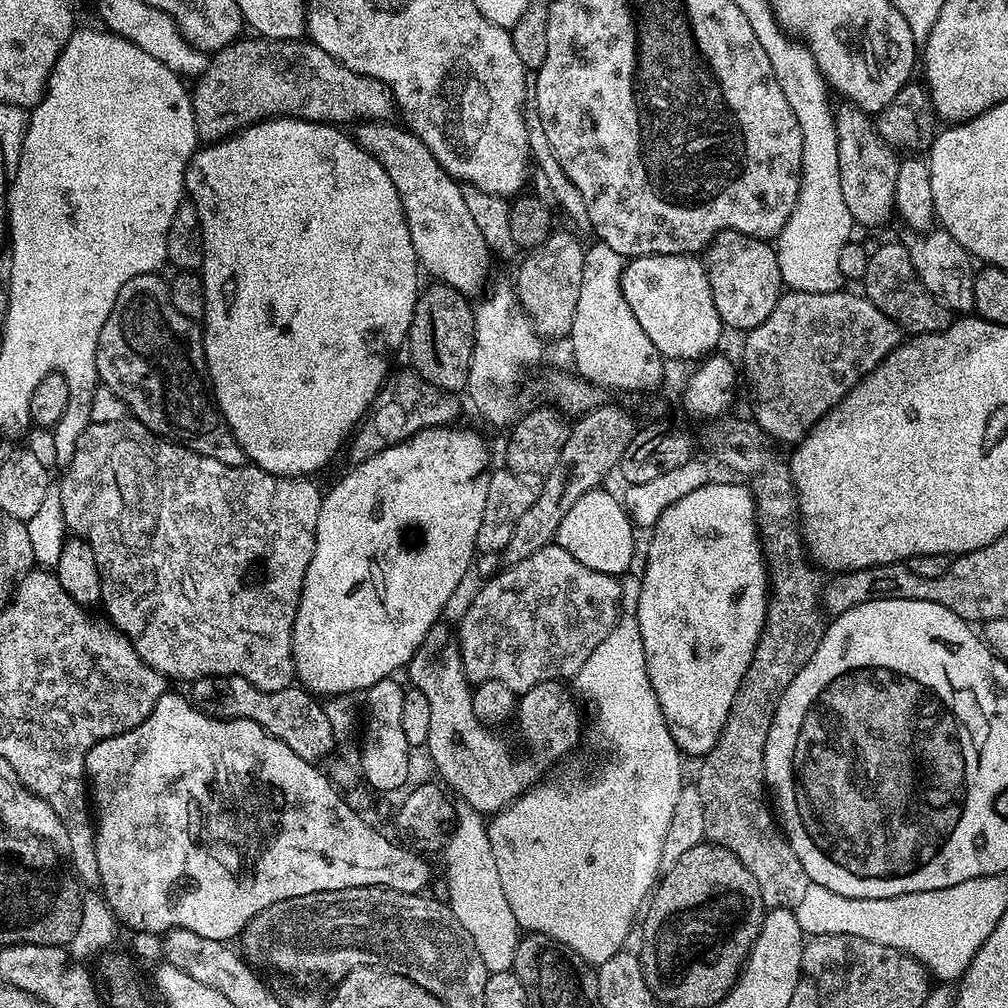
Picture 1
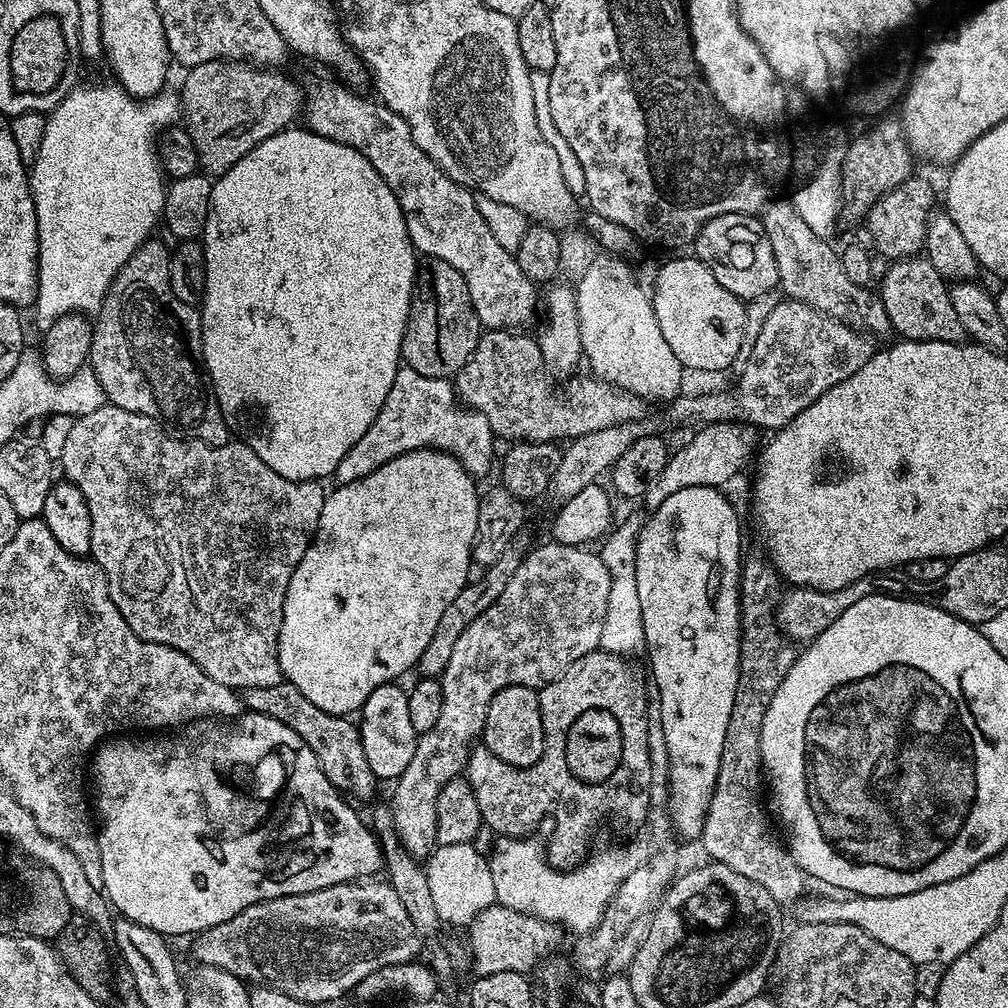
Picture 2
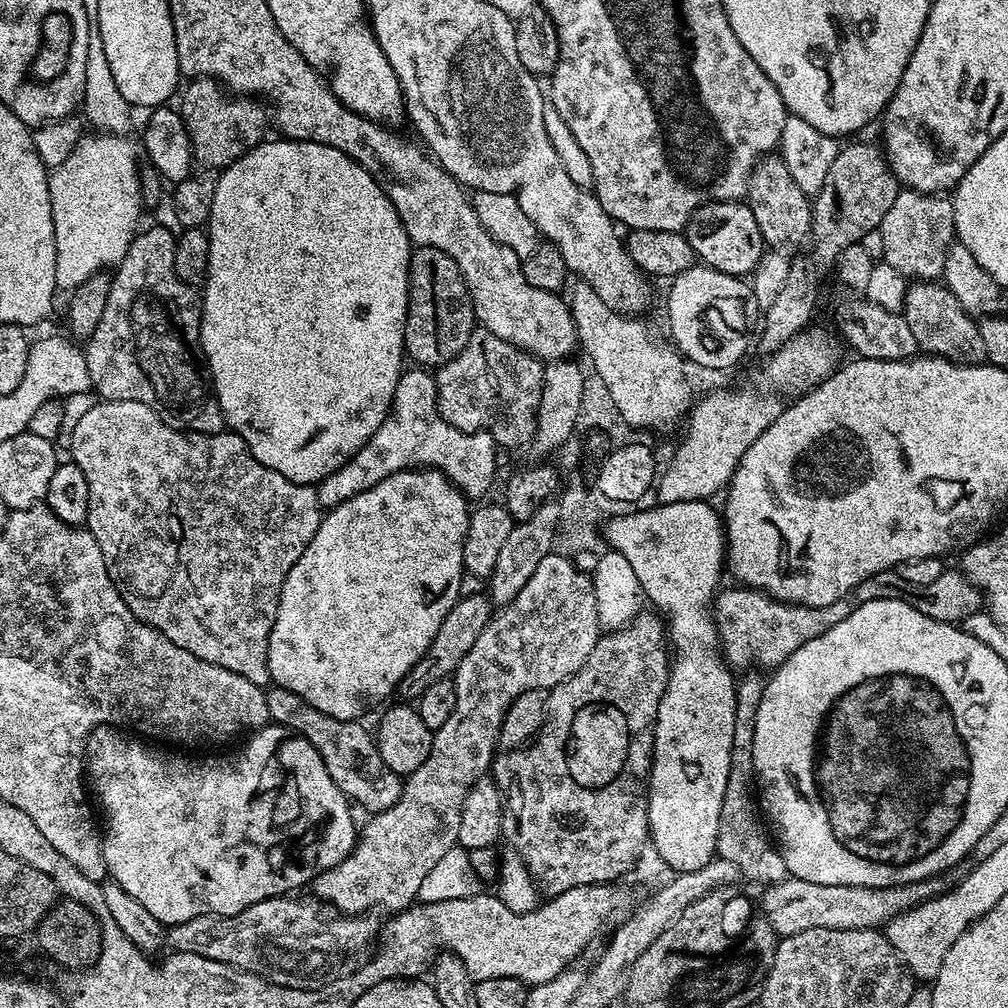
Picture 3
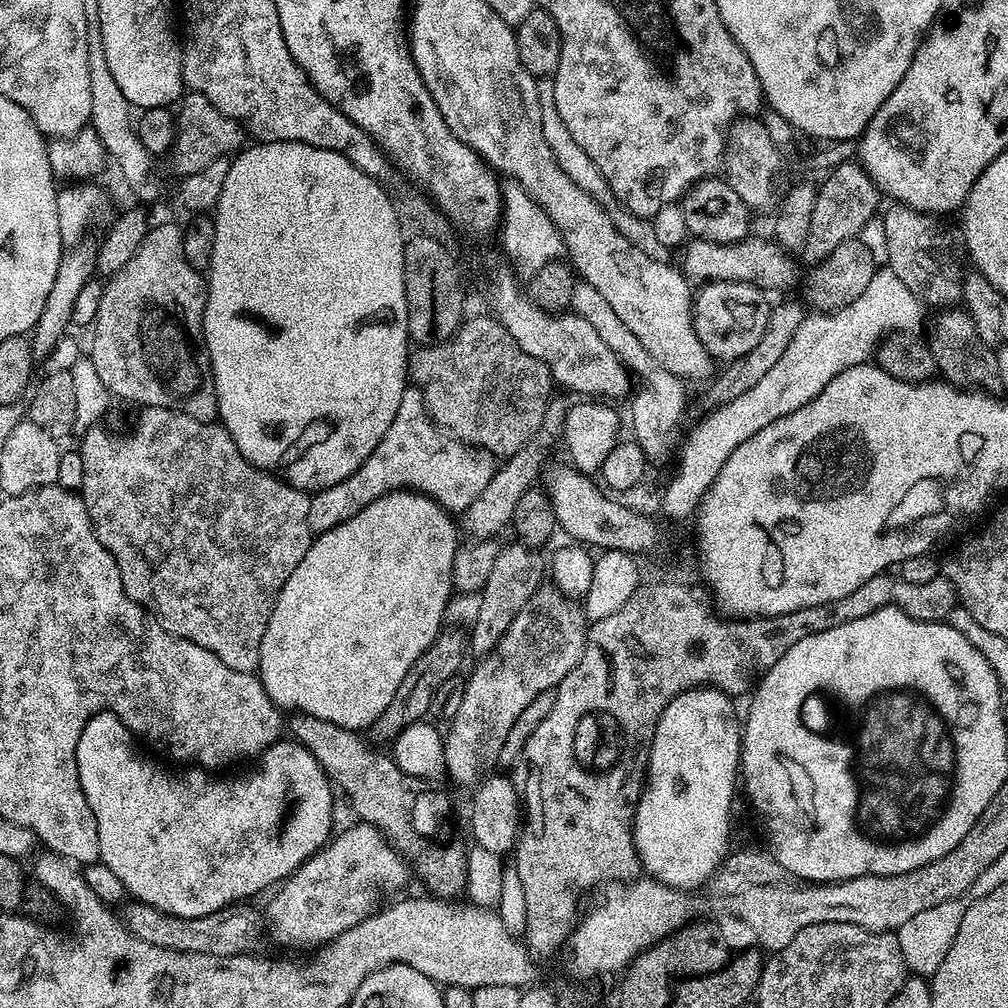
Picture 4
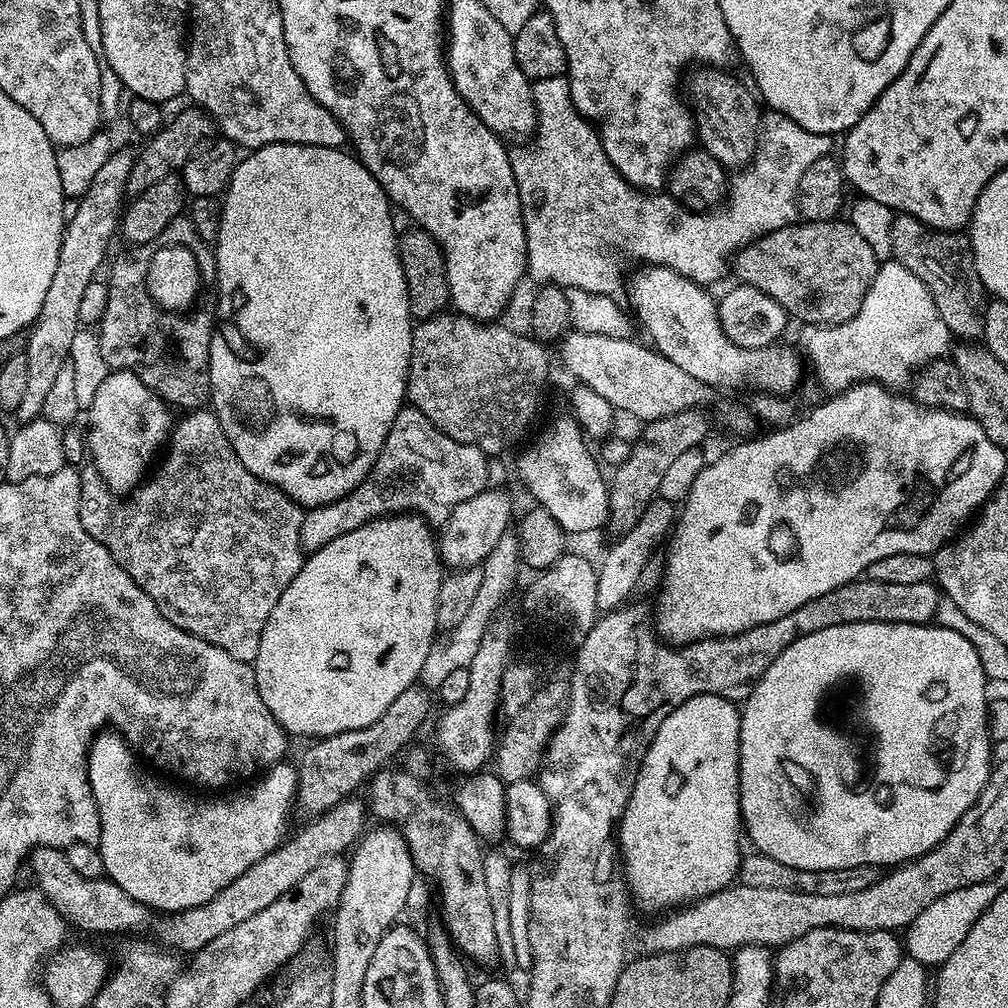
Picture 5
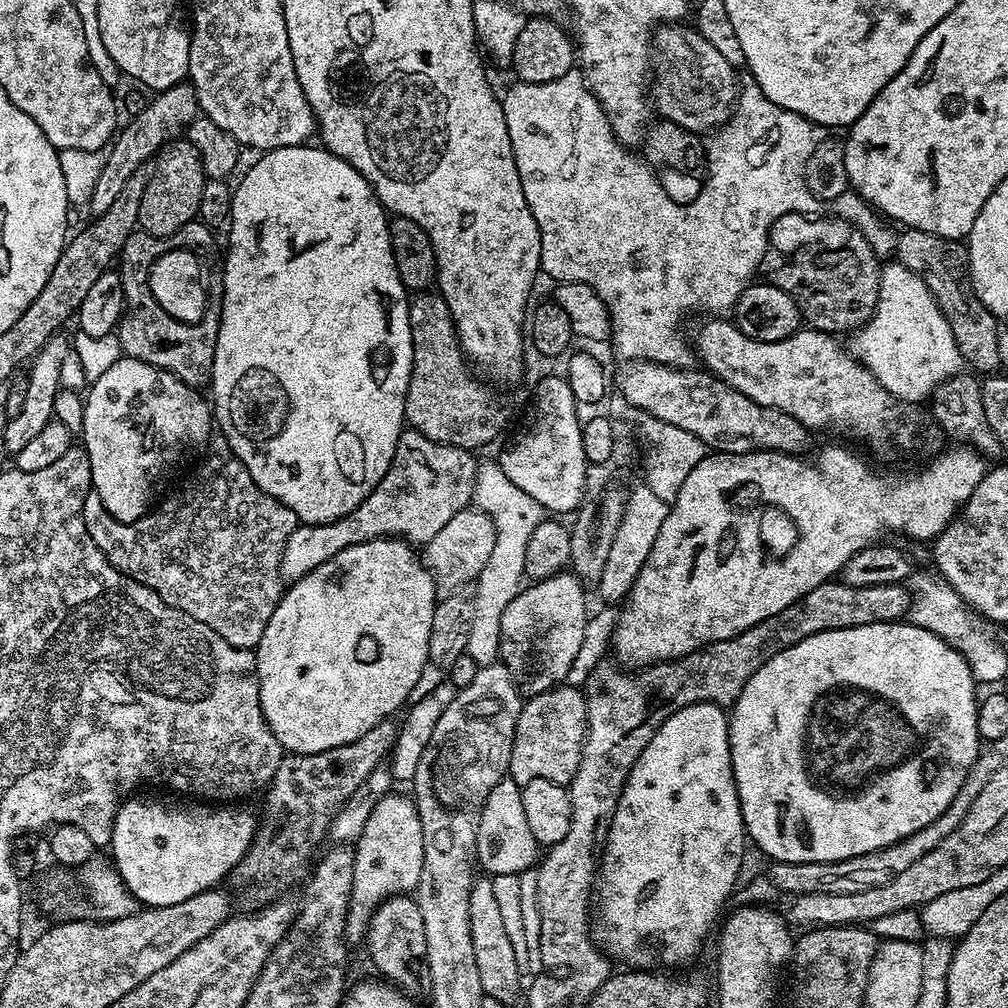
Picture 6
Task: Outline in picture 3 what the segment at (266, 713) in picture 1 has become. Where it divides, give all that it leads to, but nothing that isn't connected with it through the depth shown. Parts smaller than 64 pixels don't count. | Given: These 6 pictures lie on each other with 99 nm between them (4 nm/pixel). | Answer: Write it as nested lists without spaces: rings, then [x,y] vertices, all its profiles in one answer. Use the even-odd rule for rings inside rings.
[[[275,686],[267,689],[266,706],[268,719],[273,725],[289,729],[298,736],[304,736],[306,742],[310,742],[310,746],[318,750],[338,790],[342,790],[349,801],[356,803],[357,800],[365,808],[365,813],[384,812],[400,801],[404,789],[401,777],[390,771],[382,762],[373,733],[369,729],[367,732],[362,726],[363,723],[330,718],[322,714],[322,710],[310,706],[310,702],[298,698],[298,694]]]

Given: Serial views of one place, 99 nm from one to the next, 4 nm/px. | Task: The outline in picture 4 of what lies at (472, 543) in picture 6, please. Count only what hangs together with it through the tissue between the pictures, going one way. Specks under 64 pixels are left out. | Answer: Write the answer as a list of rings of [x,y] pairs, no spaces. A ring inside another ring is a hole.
[[[556,398],[549,399],[548,407],[544,410],[544,421],[542,426],[538,426],[536,435],[497,467],[486,490],[482,490],[482,494],[478,494],[478,498],[474,498],[474,502],[470,502],[468,509],[462,513],[462,532],[463,535],[465,532],[465,537],[496,538],[503,528],[507,529],[511,525],[514,510],[518,510],[518,498],[522,498],[522,494],[526,494],[530,488],[537,487],[542,476],[540,463],[543,462],[544,455],[563,437],[568,407],[567,403]]]

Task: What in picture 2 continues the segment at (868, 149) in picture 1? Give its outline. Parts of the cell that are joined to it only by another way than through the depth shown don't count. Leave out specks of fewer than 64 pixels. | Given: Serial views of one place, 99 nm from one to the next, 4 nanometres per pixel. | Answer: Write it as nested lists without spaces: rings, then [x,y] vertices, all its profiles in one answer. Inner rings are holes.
[[[913,178],[902,182],[894,190],[890,190],[876,201],[873,208],[868,209],[866,225],[872,235],[871,247],[877,253],[888,256],[889,261],[903,260],[905,256],[915,256],[924,248],[924,239],[928,233],[928,222],[933,215],[932,203],[938,196],[924,180]]]

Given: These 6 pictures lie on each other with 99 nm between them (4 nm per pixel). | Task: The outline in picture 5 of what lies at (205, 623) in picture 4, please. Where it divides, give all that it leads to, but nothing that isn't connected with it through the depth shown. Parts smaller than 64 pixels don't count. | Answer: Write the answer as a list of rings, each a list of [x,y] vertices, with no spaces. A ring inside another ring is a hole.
[[[188,410],[181,416],[184,417],[181,420],[179,417],[172,425],[166,451],[163,453],[164,461],[162,461],[163,456],[159,461],[160,469],[156,473],[153,471],[152,480],[151,476],[145,479],[125,499],[128,500],[125,504],[116,504],[117,493],[112,492],[106,486],[106,482],[102,480],[102,474],[95,467],[84,466],[79,469],[82,526],[86,530],[86,534],[90,534],[90,538],[94,538],[99,544],[106,546],[106,550],[110,550],[110,554],[116,559],[118,566],[122,566],[122,570],[126,570],[126,574],[130,574],[130,578],[134,578],[134,582],[141,590],[156,603],[160,613],[170,622],[174,622],[174,626],[226,650],[226,654],[230,654],[234,658],[252,662],[255,661],[258,654],[258,642],[262,642],[262,630],[266,626],[266,618],[270,618],[270,610],[274,610],[274,606],[278,606],[278,598],[282,598],[286,586],[290,586],[290,582],[300,573],[300,567],[305,562],[306,553],[300,547],[300,527],[304,512],[300,505],[296,504],[282,490],[278,490],[273,484],[268,484],[262,478],[250,474],[250,470],[246,470],[246,466],[242,466],[238,454],[234,454],[234,446],[230,446],[230,438],[226,438],[226,434],[222,430],[222,422],[218,422],[215,412]]]

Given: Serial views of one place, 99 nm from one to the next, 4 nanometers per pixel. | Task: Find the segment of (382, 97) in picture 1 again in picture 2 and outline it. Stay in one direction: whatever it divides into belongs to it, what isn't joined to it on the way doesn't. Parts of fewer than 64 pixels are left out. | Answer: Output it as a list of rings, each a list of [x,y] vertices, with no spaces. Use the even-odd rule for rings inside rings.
[[[211,60],[210,62],[202,62],[198,66],[187,69],[187,71],[183,73],[185,75],[184,89],[179,89],[178,92],[179,99],[182,101],[182,120],[188,129],[190,138],[194,142],[194,150],[200,159],[199,167],[203,169],[205,173],[219,174],[230,170],[230,166],[234,166],[234,162],[238,162],[244,158],[246,154],[250,154],[250,150],[254,150],[254,146],[266,142],[266,138],[270,138],[274,134],[283,132],[285,128],[289,127],[289,125],[295,121],[292,120],[295,116],[297,119],[297,117],[301,115],[306,99],[305,93],[302,91],[302,88],[300,92],[299,86],[296,85],[286,73],[280,71],[284,70],[269,70],[264,66],[253,66],[249,64],[247,60]]]

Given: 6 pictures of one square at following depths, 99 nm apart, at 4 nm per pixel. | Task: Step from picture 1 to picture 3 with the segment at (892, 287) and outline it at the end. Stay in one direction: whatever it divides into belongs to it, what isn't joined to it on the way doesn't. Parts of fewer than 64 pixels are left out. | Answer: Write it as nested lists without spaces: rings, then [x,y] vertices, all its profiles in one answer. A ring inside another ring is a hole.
[[[912,282],[904,294],[902,315],[906,326],[914,333],[919,351],[930,356],[941,356],[955,364],[978,364],[986,357],[986,346],[982,346],[980,325],[966,310],[962,310],[962,302],[954,298],[954,294],[940,282]]]

